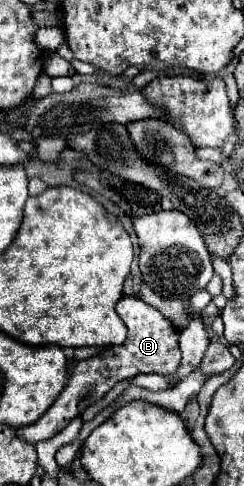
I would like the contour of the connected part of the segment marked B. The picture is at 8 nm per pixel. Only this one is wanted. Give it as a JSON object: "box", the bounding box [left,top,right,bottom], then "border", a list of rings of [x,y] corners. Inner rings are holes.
{"box":[17,295,181,445],"border":[[[129,295],[123,297],[117,303],[117,313],[123,319],[123,323],[129,327],[127,339],[121,345],[113,345],[107,351],[103,351],[101,355],[77,361],[71,379],[67,383],[67,387],[63,389],[61,397],[57,397],[57,401],[47,409],[47,413],[43,413],[43,417],[27,427],[19,427],[17,429],[17,437],[21,437],[23,441],[35,445],[39,441],[51,439],[53,435],[57,435],[61,429],[67,427],[67,423],[79,415],[83,411],[83,403],[85,409],[91,405],[91,401],[101,399],[111,387],[115,387],[115,383],[127,379],[127,377],[135,377],[139,373],[161,373],[161,375],[173,375],[179,361],[181,361],[181,351],[179,351],[179,343],[177,343],[177,329],[171,325],[169,319],[165,319],[157,309],[149,307],[143,299]]]}

